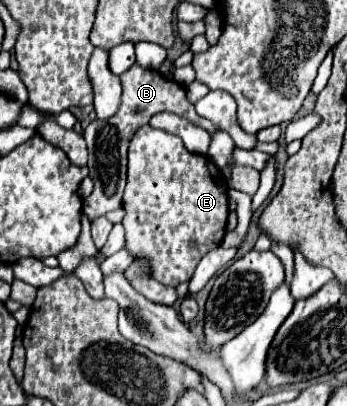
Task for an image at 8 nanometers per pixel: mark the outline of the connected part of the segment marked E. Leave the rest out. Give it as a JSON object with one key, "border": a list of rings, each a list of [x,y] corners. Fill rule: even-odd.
{"border":[[[141,126],[129,146],[129,176],[123,196],[127,250],[151,262],[151,276],[167,286],[191,280],[199,260],[225,236],[229,214],[227,180],[209,156],[185,150],[179,136]]]}

